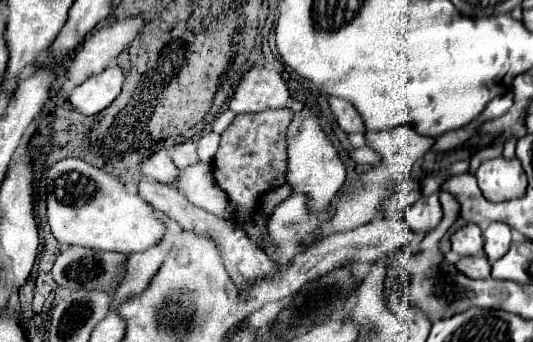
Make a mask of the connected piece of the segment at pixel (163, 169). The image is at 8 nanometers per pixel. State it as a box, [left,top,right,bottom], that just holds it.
[141,151,181,185]

